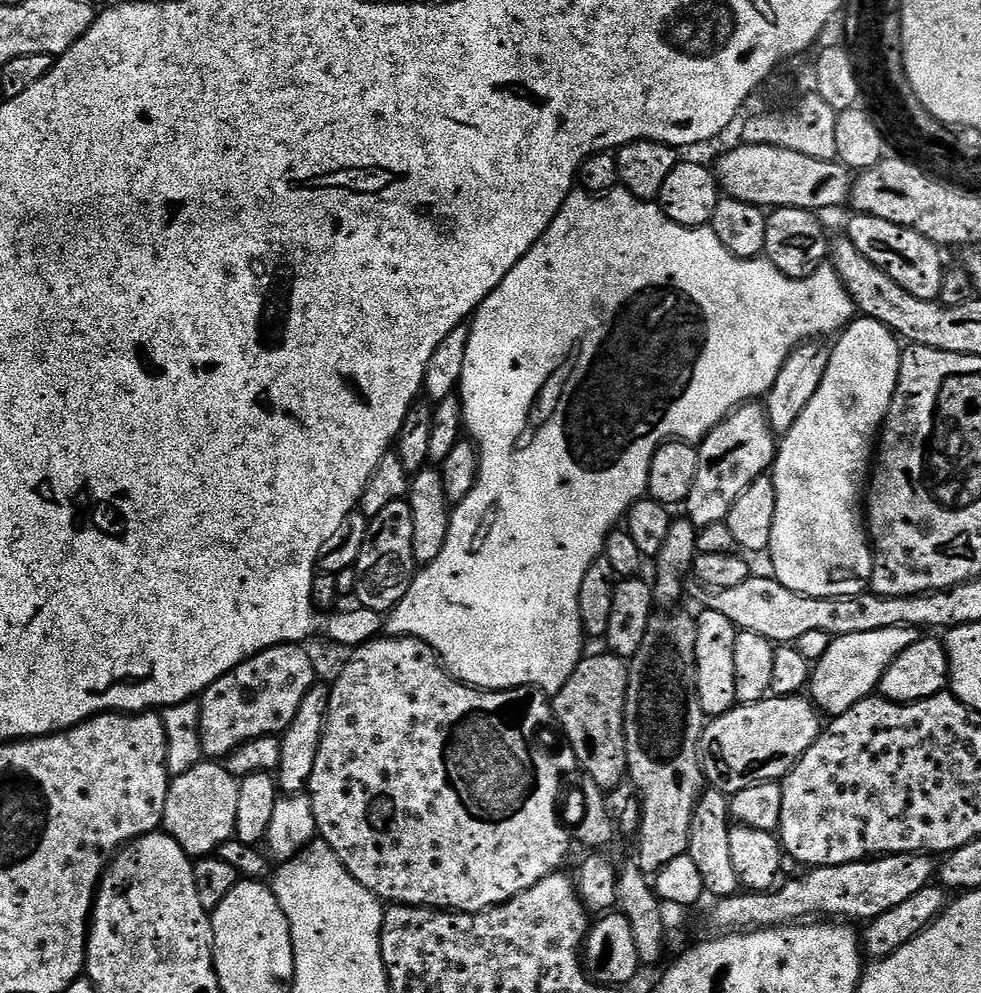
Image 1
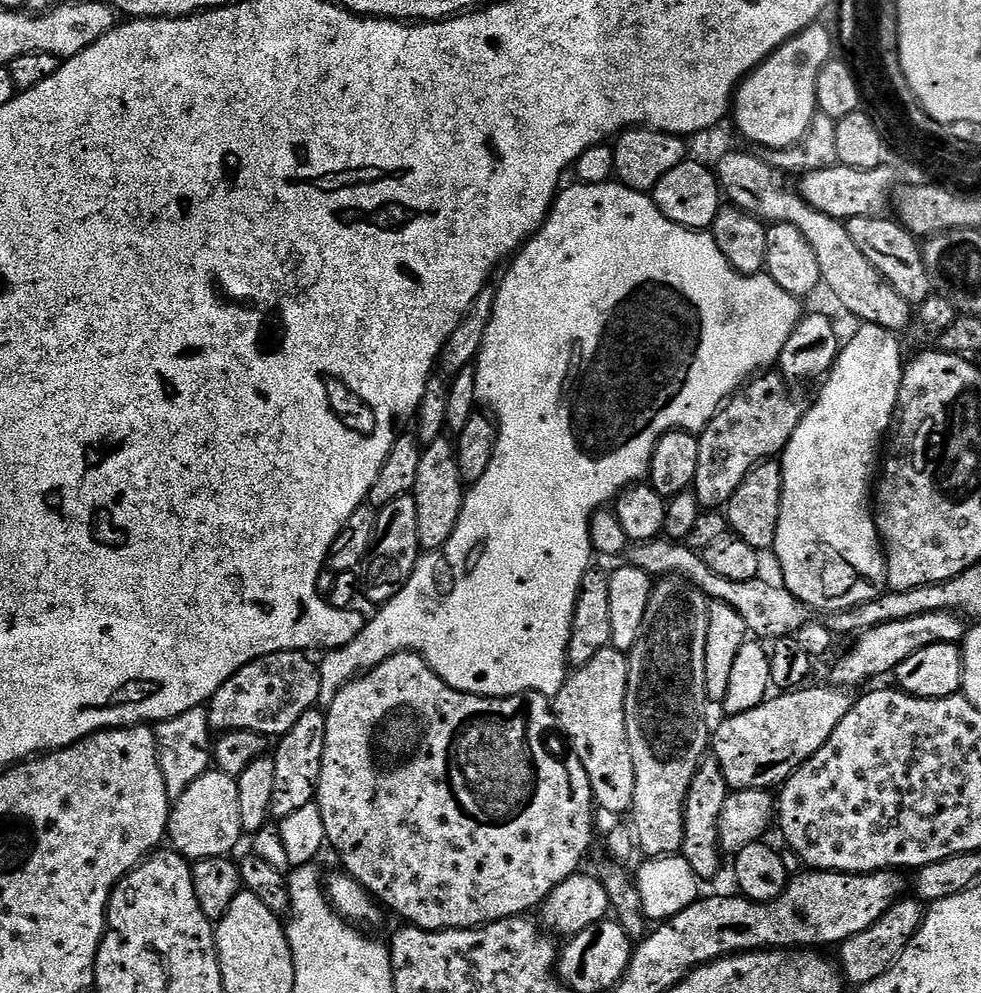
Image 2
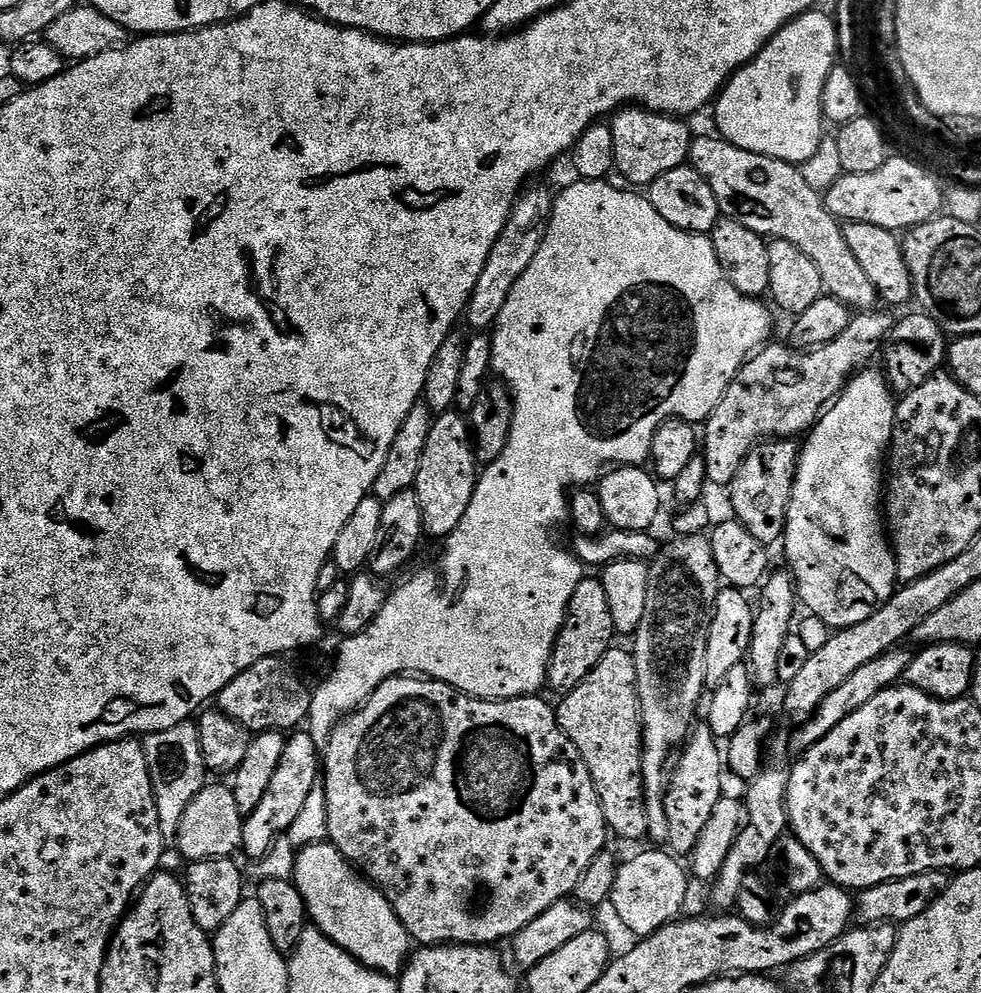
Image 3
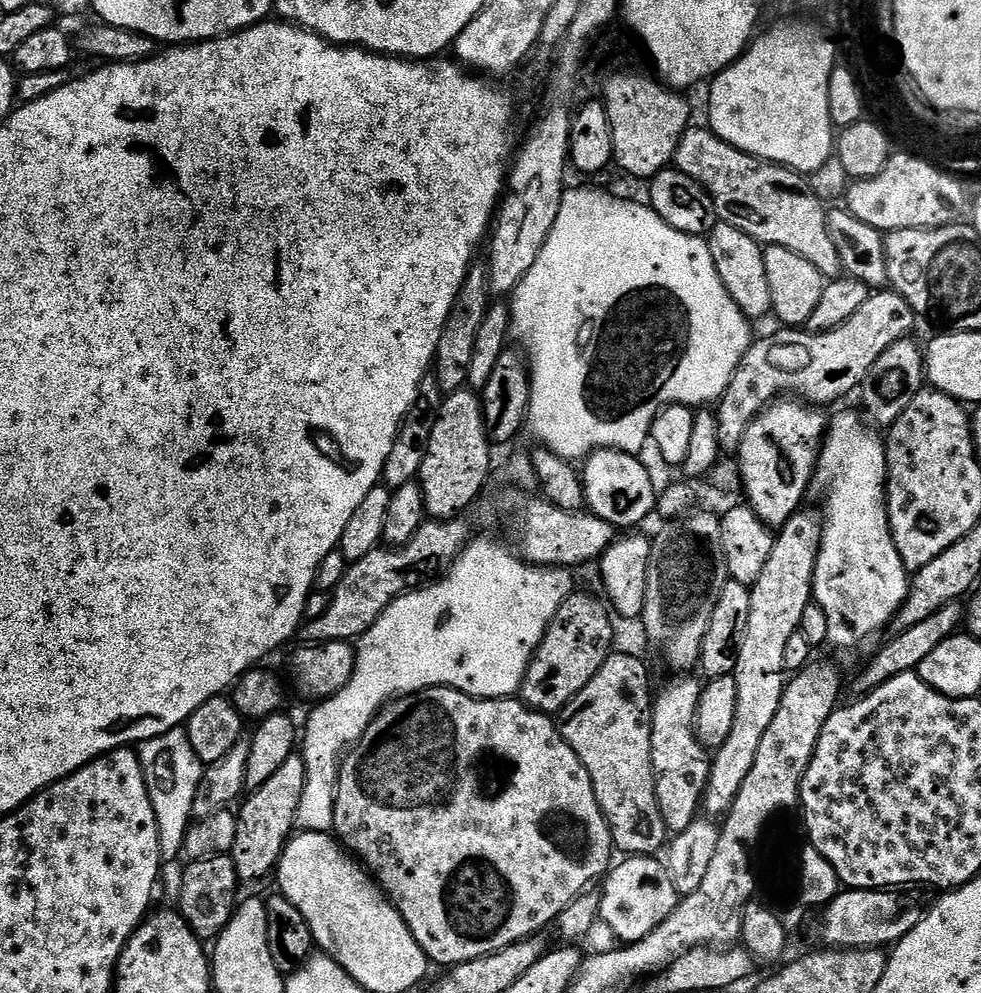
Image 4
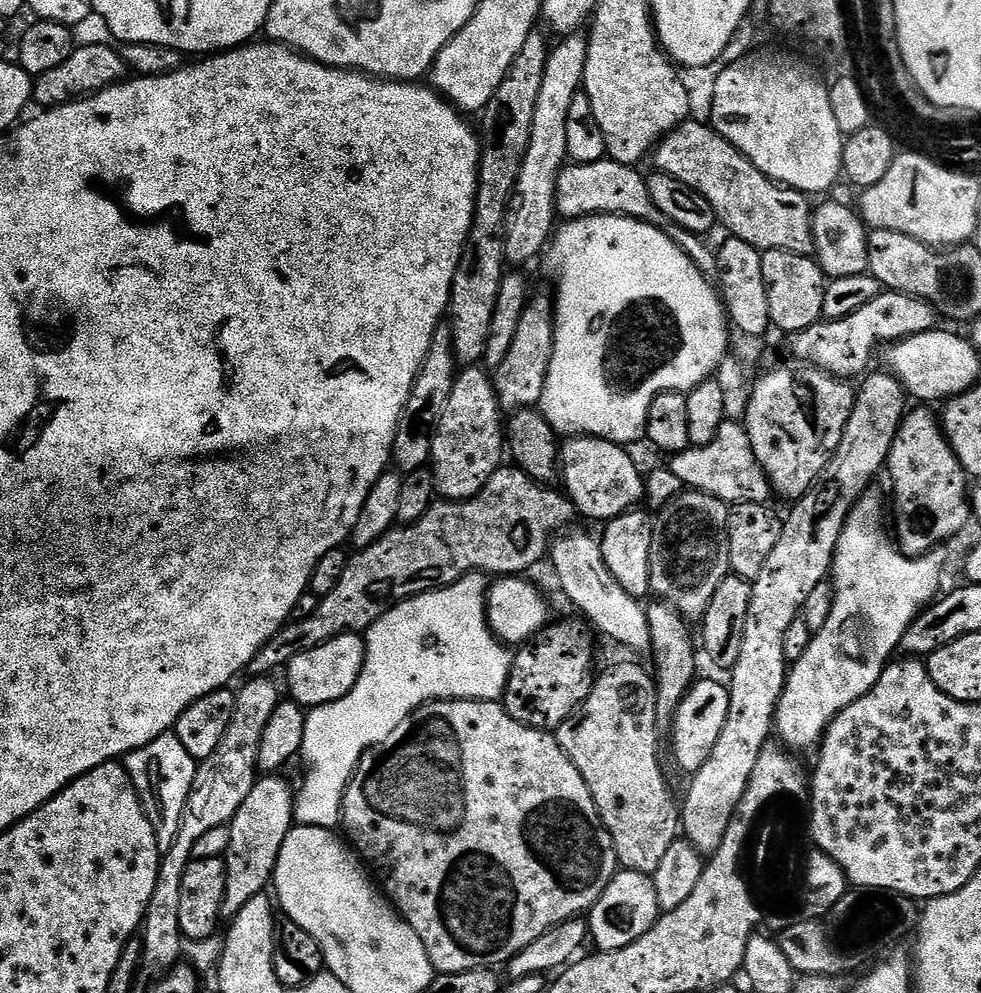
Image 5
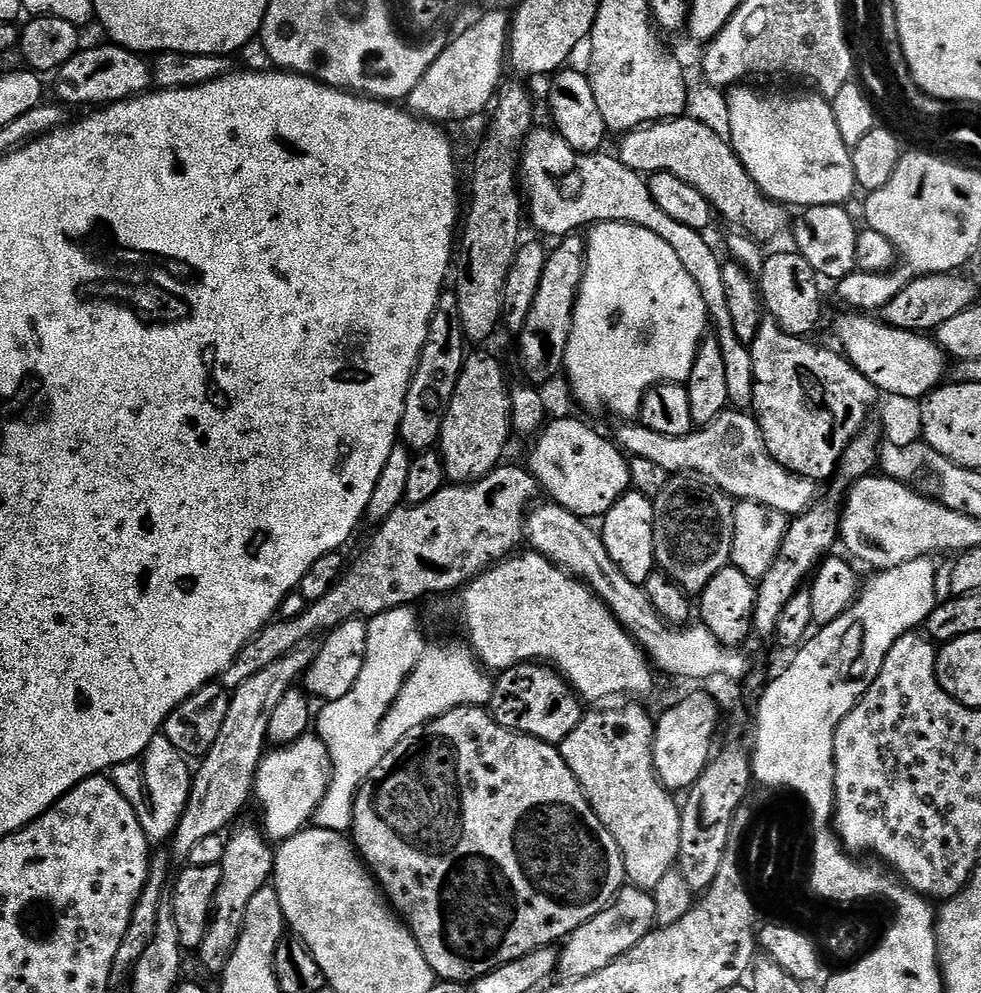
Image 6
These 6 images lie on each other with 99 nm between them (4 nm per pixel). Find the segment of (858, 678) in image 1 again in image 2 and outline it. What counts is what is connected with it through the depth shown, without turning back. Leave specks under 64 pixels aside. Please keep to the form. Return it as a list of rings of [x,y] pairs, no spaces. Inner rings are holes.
[[[931,612],[898,622],[886,622],[863,633],[853,643],[857,644],[833,666],[831,683],[837,688],[856,690],[859,684],[864,684],[875,676],[884,676],[887,672],[888,675],[895,673],[899,664],[910,658],[910,654],[918,654],[918,650],[926,650],[926,646],[959,645],[963,641],[965,631],[965,621],[955,612]]]

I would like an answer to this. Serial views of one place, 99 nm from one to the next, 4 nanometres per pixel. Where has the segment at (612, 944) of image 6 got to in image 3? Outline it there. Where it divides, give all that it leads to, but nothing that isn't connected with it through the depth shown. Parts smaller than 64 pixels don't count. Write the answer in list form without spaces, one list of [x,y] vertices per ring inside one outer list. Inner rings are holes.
[[[652,850],[656,852],[640,852],[633,860],[623,861],[618,870],[618,878],[614,878],[610,905],[616,911],[616,916],[633,932],[633,937],[643,938],[654,934],[662,926],[672,923],[681,915],[684,908],[684,899],[688,896],[689,873],[679,859],[667,850]]]

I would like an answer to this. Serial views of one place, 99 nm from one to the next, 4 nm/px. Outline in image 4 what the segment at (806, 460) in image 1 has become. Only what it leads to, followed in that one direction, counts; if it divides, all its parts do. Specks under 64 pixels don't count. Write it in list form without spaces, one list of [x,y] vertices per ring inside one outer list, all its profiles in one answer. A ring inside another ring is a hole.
[[[840,412],[836,417],[831,417],[814,477],[815,483],[828,491],[828,505],[823,512],[820,549],[812,579],[812,598],[826,614],[828,644],[837,644],[840,648],[856,648],[863,640],[878,635],[887,624],[889,627],[908,597],[910,587],[910,573],[898,554],[892,530],[888,527],[886,444],[881,433],[869,426],[865,417],[857,412]]]

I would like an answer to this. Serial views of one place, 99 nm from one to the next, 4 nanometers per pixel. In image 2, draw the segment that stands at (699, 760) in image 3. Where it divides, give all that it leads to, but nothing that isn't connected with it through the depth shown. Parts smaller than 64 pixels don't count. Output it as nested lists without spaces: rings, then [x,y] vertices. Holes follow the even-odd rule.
[[[708,758],[694,774],[694,780],[690,782],[690,790],[686,794],[684,837],[679,855],[684,856],[686,862],[690,862],[694,874],[702,882],[714,879],[716,871],[720,868],[722,853],[718,838],[718,818],[722,818],[722,806],[726,803],[729,791],[728,783],[718,762],[715,758]]]

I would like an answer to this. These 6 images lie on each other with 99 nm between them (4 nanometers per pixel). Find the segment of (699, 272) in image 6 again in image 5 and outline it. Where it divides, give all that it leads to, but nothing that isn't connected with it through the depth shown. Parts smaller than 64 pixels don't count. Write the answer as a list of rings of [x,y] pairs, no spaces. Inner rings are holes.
[[[610,159],[599,160],[593,164],[569,163],[560,172],[556,183],[556,211],[565,221],[576,219],[578,216],[632,216],[635,220],[647,220],[658,228],[666,229],[670,237],[690,259],[699,266],[705,276],[715,277],[718,270],[716,253],[713,245],[708,245],[703,235],[686,230],[682,226],[670,223],[662,210],[654,206],[650,198],[648,181],[636,173],[637,169],[631,164],[619,164]]]

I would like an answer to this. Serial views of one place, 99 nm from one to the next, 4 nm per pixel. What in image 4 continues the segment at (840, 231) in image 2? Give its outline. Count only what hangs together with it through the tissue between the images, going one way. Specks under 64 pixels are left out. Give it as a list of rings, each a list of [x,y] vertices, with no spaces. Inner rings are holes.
[[[689,127],[682,138],[676,151],[674,167],[682,174],[694,178],[694,182],[698,182],[706,189],[716,207],[717,217],[725,224],[738,226],[742,234],[750,234],[750,238],[754,238],[762,245],[786,246],[786,250],[794,250],[794,254],[802,254],[802,258],[806,258],[806,262],[814,262],[814,266],[818,266],[818,270],[826,278],[841,275],[838,249],[830,239],[828,212],[807,183],[796,184],[802,180],[801,173],[746,154],[730,146],[722,138],[718,138],[707,127],[696,127]]]

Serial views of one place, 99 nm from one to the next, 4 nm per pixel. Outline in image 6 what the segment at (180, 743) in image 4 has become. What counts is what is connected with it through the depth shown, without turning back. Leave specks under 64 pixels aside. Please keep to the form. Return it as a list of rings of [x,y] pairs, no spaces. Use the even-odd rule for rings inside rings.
[[[157,734],[143,754],[111,769],[110,779],[118,786],[126,802],[134,806],[134,814],[138,814],[138,822],[148,835],[149,845],[167,845],[176,833],[180,815],[184,813],[192,789],[194,772],[191,767],[188,769],[188,764],[186,757],[174,750],[170,738]]]

